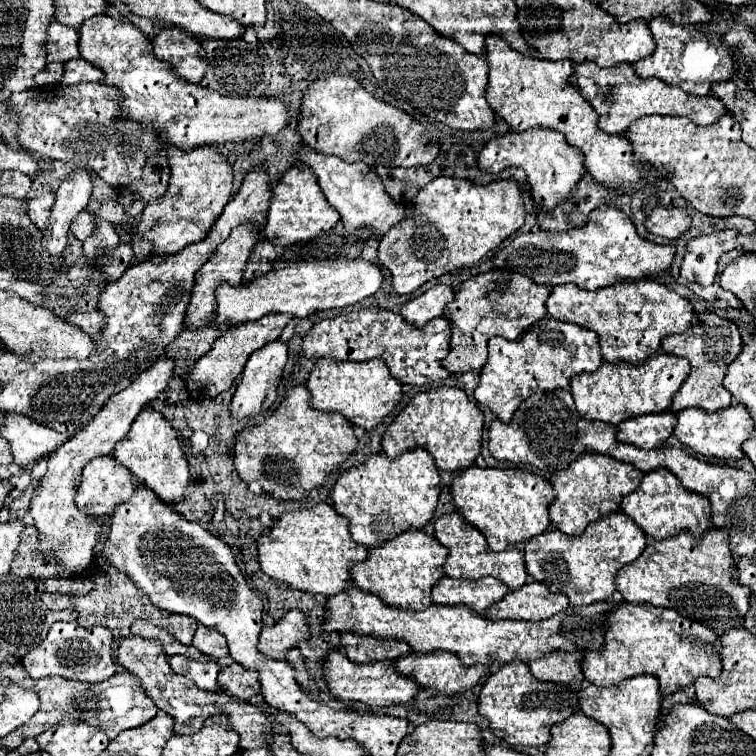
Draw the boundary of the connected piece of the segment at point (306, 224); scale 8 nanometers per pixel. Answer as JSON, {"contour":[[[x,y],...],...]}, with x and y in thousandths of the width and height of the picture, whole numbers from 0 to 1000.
{"contour":[[[386,218],[368,237],[360,255],[362,258],[360,258],[360,269],[357,269],[357,279],[354,279],[354,292],[349,300],[349,313],[368,332],[373,332],[384,324],[392,324],[392,321],[407,321],[407,319],[415,319],[418,313],[429,313],[447,298],[450,284],[444,282],[442,274],[437,274],[426,250],[421,247],[418,231],[413,231],[413,224],[405,218],[399,218],[399,221]]]}

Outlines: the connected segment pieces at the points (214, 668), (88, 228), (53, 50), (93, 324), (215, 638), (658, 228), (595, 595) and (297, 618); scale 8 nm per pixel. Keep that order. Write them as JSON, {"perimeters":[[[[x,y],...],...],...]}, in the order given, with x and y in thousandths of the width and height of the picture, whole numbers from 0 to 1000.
{"perimeters":[[[[228,866],[228,869],[222,869],[222,877],[225,877],[230,890],[254,898],[265,911],[270,911],[270,914],[291,914],[291,906],[286,901],[291,880],[286,874],[259,877],[259,874],[246,872],[241,866]]],[[[108,279],[106,284],[101,284],[101,290],[95,292],[95,300],[93,300],[93,306],[95,306],[106,319],[116,316],[116,313],[124,308],[124,303],[127,303],[127,287],[119,284],[116,279]]],[[[69,28],[63,36],[63,62],[61,62],[63,83],[71,83],[71,81],[87,83],[90,78],[106,75],[103,54],[106,54],[106,46],[101,38],[85,36],[82,30]]],[[[122,411],[122,414],[95,414],[93,419],[87,419],[87,425],[93,425],[95,430],[103,430],[119,446],[127,446],[138,435],[138,430],[140,430],[138,414],[132,414],[132,411]]],[[[267,824],[262,827],[259,832],[259,840],[257,840],[257,848],[254,853],[267,861],[270,866],[278,866],[283,872],[296,872],[302,869],[302,853],[299,853],[299,845],[288,837],[288,835],[278,835],[275,829],[270,829]]],[[[868,274],[854,292],[854,300],[865,311],[873,311],[881,316],[897,316],[913,303],[913,295],[915,295],[915,290],[907,276]]],[[[817,676],[783,692],[783,697],[778,697],[767,710],[751,710],[738,700],[730,700],[706,710],[704,716],[696,718],[693,739],[696,739],[698,761],[706,769],[720,771],[730,784],[749,784],[754,792],[754,800],[762,803],[762,800],[780,800],[786,795],[807,795],[810,784],[815,782],[815,769],[812,769],[815,758],[825,747],[833,747],[839,739],[844,739],[852,726],[854,726],[854,705],[828,679]]],[[[381,808],[360,829],[347,832],[341,858],[360,872],[376,872],[378,861],[392,856],[405,843],[407,843],[405,813],[399,808]]]]}

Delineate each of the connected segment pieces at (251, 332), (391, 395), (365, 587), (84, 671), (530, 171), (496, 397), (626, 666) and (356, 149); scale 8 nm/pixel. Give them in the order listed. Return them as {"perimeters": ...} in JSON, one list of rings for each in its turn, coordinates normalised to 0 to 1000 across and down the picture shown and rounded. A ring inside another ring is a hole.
{"perimeters":[[[[354,414],[339,425],[328,425],[328,427],[304,433],[294,446],[288,446],[283,451],[280,462],[257,480],[251,499],[249,499],[249,512],[257,512],[259,517],[267,515],[267,525],[286,525],[288,520],[304,515],[310,501],[320,493],[328,472],[339,462],[347,462],[357,451],[365,451],[384,422],[386,422],[386,417],[378,417],[378,414]]],[[[503,472],[479,480],[423,475],[405,512],[413,520],[413,538],[434,546],[450,546],[466,562],[476,562],[484,570],[492,570],[500,560],[519,549],[532,530],[532,509],[516,496],[508,475]]],[[[542,700],[519,716],[487,729],[487,739],[471,745],[463,758],[468,774],[484,784],[497,784],[516,803],[561,808],[571,800],[571,776],[587,763],[587,745],[593,729],[571,708],[556,700]]],[[[101,821],[71,824],[63,843],[32,869],[29,880],[34,890],[45,898],[61,896],[61,893],[79,893],[79,896],[90,896],[101,901],[130,903],[153,893],[148,851],[151,851],[151,840],[146,832],[108,829]]],[[[706,168],[696,171],[693,176],[675,173],[648,184],[632,202],[632,221],[643,229],[661,229],[672,221],[690,221],[698,231],[709,271],[720,276],[730,276],[735,269],[751,263],[751,258],[757,258],[757,247],[762,247],[767,239],[767,231],[775,229],[772,205],[762,194],[751,192],[741,173],[730,173],[725,168]]],[[[722,417],[717,425],[709,425],[688,448],[669,451],[664,446],[651,446],[646,451],[646,478],[638,485],[635,507],[627,515],[627,528],[638,536],[643,536],[661,557],[675,560],[680,544],[688,538],[690,530],[696,530],[709,517],[733,517],[733,515],[749,515],[754,512],[754,504],[765,493],[783,493],[796,483],[796,467],[791,443],[780,435],[772,435],[759,427],[735,425],[733,419]]],[[[815,798],[812,808],[804,811],[799,861],[778,864],[770,874],[770,888],[775,901],[791,909],[810,909],[831,896],[857,890],[870,898],[876,919],[889,919],[897,911],[918,906],[929,893],[947,898],[955,890],[952,858],[952,840],[889,806]]],[[[439,99],[421,104],[402,118],[392,176],[402,192],[455,213],[479,213],[489,221],[545,221],[563,218],[582,202],[582,188],[540,149],[500,134],[471,104]]]]}

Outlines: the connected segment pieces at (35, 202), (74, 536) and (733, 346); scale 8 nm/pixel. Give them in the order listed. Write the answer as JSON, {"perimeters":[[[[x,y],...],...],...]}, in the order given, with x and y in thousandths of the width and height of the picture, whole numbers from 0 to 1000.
{"perimeters":[[[[61,255],[61,261],[45,261],[37,269],[37,284],[40,284],[40,290],[48,295],[48,300],[53,306],[61,303],[61,298],[63,298],[69,269],[71,269],[71,258],[69,255]]],[[[214,475],[214,478],[204,480],[175,509],[169,509],[164,517],[148,522],[143,528],[143,533],[130,544],[130,549],[124,549],[124,554],[108,570],[103,570],[71,602],[63,604],[63,626],[56,631],[56,639],[48,647],[40,681],[45,687],[48,700],[53,700],[50,729],[77,739],[77,753],[79,753],[82,763],[95,763],[95,761],[111,755],[122,742],[122,726],[124,726],[127,716],[132,716],[132,697],[116,681],[106,679],[98,665],[111,615],[116,610],[122,610],[124,604],[146,602],[151,597],[151,589],[169,575],[172,562],[180,554],[180,549],[185,546],[185,541],[190,541],[193,533],[198,533],[201,528],[206,528],[206,522],[212,517],[217,517],[228,493],[230,493],[228,475]]],[[[947,414],[942,417],[918,417],[915,430],[907,440],[899,443],[884,443],[876,448],[876,464],[884,470],[897,470],[897,472],[907,472],[915,483],[913,496],[907,499],[907,504],[902,507],[902,512],[894,517],[892,528],[889,528],[889,546],[897,546],[907,538],[926,538],[931,544],[950,544],[958,541],[968,533],[968,522],[958,515],[955,501],[960,496],[963,483],[979,470],[981,462],[981,446],[976,433],[963,425],[950,419]]]]}

